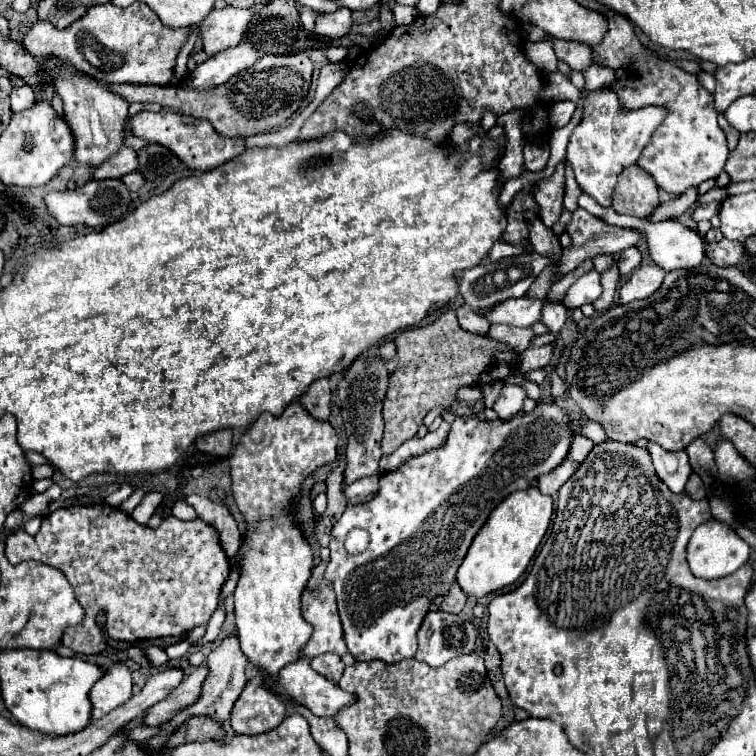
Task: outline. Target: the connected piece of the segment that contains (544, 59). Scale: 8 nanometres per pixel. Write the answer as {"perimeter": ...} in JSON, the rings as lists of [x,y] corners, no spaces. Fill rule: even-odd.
{"perimeter":[[[540,40],[540,42],[528,42],[526,44],[526,56],[532,58],[532,62],[544,72],[550,74],[556,70],[556,56],[554,56],[554,46],[550,40]]]}

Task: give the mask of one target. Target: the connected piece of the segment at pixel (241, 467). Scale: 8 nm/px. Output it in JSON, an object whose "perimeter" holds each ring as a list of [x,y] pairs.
{"perimeter":[[[290,402],[280,416],[262,414],[248,428],[248,432],[240,438],[232,458],[230,458],[230,474],[232,474],[232,492],[244,520],[248,524],[246,544],[240,548],[240,580],[234,590],[234,614],[236,614],[236,630],[240,648],[246,658],[258,668],[264,670],[272,680],[278,678],[278,672],[302,658],[302,648],[308,644],[312,636],[312,626],[302,618],[300,598],[304,586],[312,572],[312,550],[302,538],[302,532],[296,520],[290,514],[292,500],[298,496],[300,484],[314,474],[322,466],[334,466],[338,462],[338,436],[330,422],[314,420],[300,402]]]}

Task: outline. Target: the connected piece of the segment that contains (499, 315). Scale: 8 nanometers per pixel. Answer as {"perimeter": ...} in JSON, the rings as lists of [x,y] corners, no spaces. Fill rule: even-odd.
{"perimeter":[[[514,298],[514,300],[504,300],[496,304],[492,310],[484,314],[484,318],[490,324],[508,324],[508,326],[532,326],[534,322],[540,320],[544,300],[532,300],[532,298]]]}

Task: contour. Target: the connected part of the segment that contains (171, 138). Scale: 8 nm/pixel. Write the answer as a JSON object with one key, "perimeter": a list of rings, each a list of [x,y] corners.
{"perimeter":[[[162,110],[158,114],[140,112],[130,120],[130,124],[132,124],[134,136],[170,148],[192,170],[212,170],[216,166],[222,166],[224,162],[230,162],[234,156],[238,156],[242,150],[246,150],[244,138],[218,136],[218,132],[214,132],[214,126],[208,120],[190,118],[184,114],[170,112],[170,110]]]}

